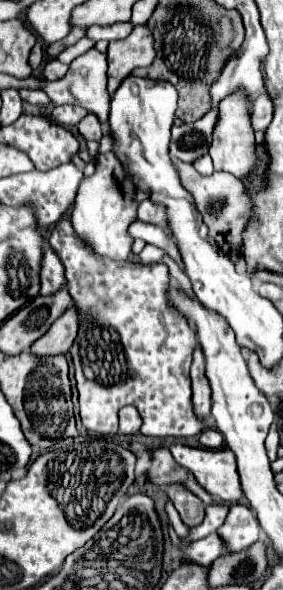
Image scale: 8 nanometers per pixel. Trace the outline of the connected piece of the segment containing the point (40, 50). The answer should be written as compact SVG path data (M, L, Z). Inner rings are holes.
M40 38L36 41L34 47L31 50L30 57L29 57L29 63L32 65L33 69L37 69L42 60L44 55L44 48L43 48L43 43Z

